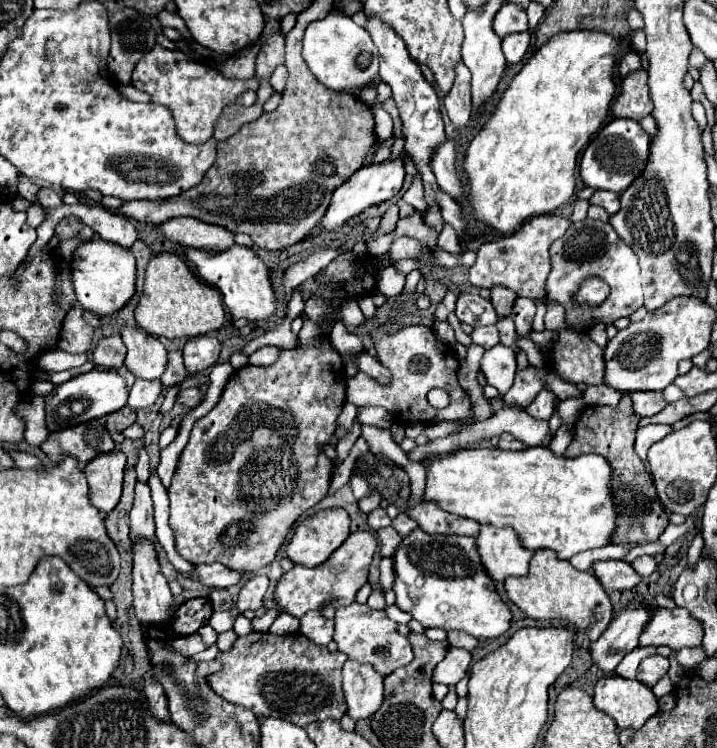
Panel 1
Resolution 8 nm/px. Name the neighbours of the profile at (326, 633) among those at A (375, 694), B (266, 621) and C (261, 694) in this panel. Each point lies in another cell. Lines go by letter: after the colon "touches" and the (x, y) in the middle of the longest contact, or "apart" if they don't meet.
A: apart
B: apart
C: touches (312, 640)

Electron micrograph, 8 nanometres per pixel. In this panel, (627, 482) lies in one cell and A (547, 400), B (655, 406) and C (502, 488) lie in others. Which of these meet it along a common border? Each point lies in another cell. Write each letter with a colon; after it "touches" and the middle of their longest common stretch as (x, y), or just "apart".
A: apart
B: touches (632, 406)
C: touches (611, 484)

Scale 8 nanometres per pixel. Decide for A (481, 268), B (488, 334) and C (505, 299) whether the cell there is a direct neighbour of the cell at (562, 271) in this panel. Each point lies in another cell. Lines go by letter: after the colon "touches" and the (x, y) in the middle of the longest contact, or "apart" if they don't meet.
A: touches (550, 261)
B: apart
C: apart

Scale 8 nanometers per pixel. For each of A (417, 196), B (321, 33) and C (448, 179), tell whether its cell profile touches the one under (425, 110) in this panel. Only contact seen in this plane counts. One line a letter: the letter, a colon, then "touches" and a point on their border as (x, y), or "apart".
A: touches (424, 194)
B: touches (376, 48)
C: touches (429, 166)

